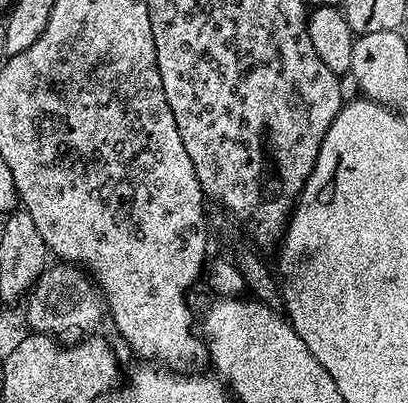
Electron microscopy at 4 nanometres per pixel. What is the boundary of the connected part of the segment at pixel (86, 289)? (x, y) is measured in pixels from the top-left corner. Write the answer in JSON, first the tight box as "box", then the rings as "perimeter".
{"box":[23,262,105,345],"perimeter":[[[52,262],[47,270],[41,273],[34,287],[27,292],[26,303],[27,308],[23,315],[31,326],[28,328],[32,332],[49,335],[64,345],[88,338],[89,333],[94,332],[91,330],[105,319],[104,296],[94,278],[74,263]]]}

